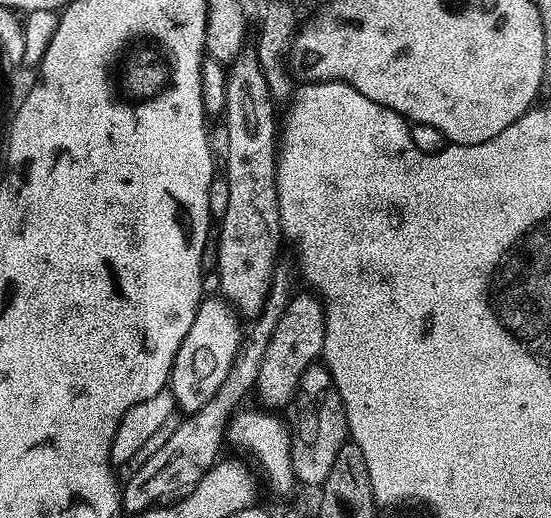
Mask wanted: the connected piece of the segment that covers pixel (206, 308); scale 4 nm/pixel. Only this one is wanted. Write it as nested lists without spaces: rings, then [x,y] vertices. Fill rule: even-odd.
[[[220,296],[201,299],[194,323],[185,340],[175,354],[174,364],[169,374],[168,389],[171,391],[179,411],[185,415],[196,413],[208,404],[222,382],[229,375],[243,338],[244,326],[235,306]]]

